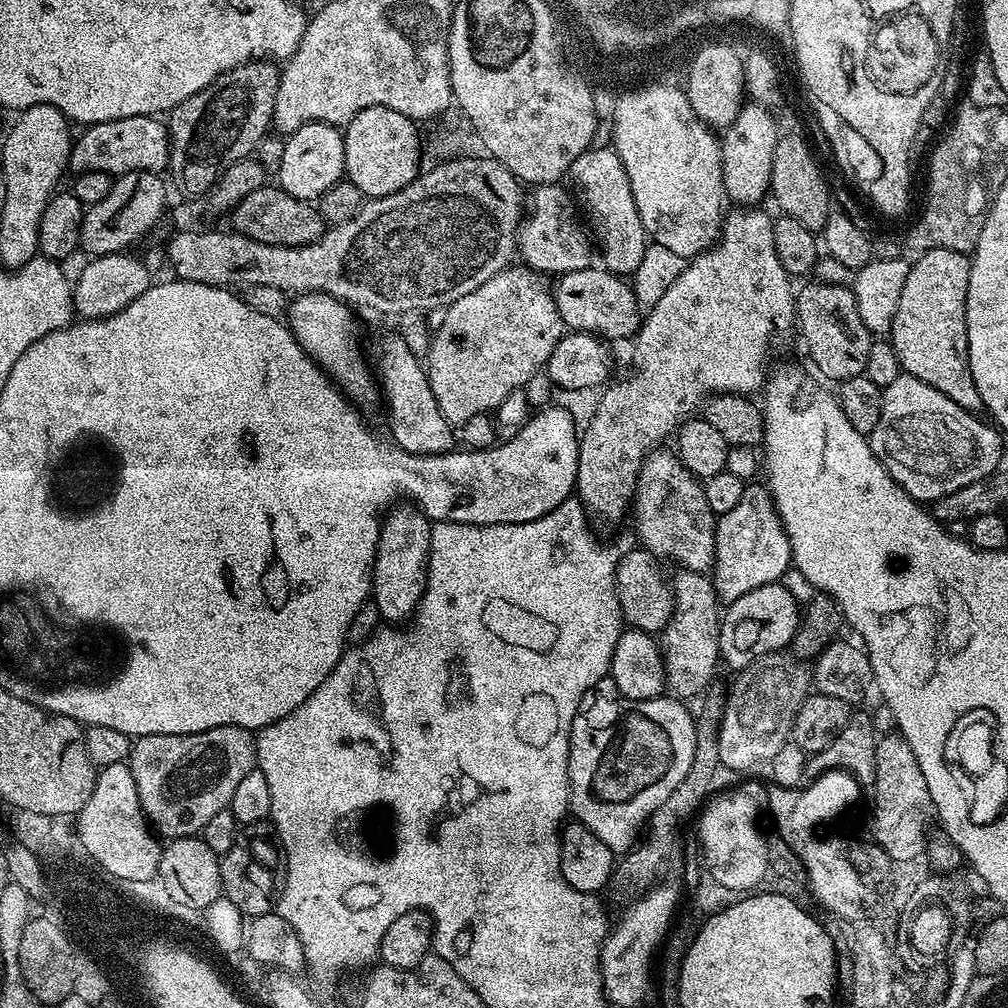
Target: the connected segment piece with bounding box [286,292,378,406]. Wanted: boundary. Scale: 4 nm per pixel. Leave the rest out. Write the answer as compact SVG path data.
M305 292L297 295L288 305L286 323L294 338L310 359L316 361L337 388L357 405L377 399L378 384L373 369L360 357L360 344L356 341L356 320L353 309L325 292Z

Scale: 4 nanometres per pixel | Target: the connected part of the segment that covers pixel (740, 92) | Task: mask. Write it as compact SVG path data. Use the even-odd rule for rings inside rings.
M704 44L692 56L692 65L688 68L688 84L686 91L688 100L692 104L694 114L698 119L703 120L709 128L713 130L723 130L738 118L740 109L746 103L746 93L744 87L744 63L742 56L739 56L728 44Z

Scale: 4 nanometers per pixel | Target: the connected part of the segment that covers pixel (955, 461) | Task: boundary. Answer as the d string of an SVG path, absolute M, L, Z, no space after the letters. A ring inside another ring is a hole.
M901 374L890 382L890 386L882 389L882 395L884 401L878 426L874 426L870 437L872 449L894 482L898 482L898 486L902 486L918 501L935 502L954 494L954 490L962 490L962 486L986 479L1006 455L1006 448L1000 441L1001 433L987 419L979 420L981 417L977 413L966 411L958 406L958 402L950 402L946 394L934 390L934 386L926 386L926 382L918 378Z

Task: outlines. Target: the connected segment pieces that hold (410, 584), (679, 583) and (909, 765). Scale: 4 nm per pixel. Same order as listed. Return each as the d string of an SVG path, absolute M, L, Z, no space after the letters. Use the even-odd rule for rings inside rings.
M401 503L383 517L372 567L370 600L385 621L407 621L420 605L428 575L431 537L432 524L428 517L411 503Z
M677 571L676 577L671 577L672 586L672 616L663 632L659 633L658 643L660 653L664 655L664 682L667 691L673 697L688 702L691 696L700 696L708 688L708 683L716 676L716 664L720 659L720 621L722 619L722 604L716 594L716 588L711 579L702 572Z
M881 735L876 742L876 785L870 794L872 800L871 839L893 862L916 860L925 855L924 827L933 811L930 790L926 786L926 774L914 758L914 750L903 736Z

